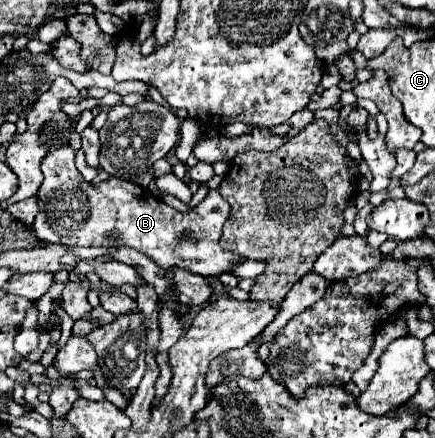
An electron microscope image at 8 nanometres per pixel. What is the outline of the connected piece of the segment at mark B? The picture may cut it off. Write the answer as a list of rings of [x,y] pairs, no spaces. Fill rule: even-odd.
[[[70,144],[50,150],[40,168],[44,182],[36,194],[38,214],[32,230],[44,244],[130,246],[162,268],[178,266],[202,276],[220,276],[246,260],[220,246],[222,226],[230,216],[230,206],[218,190],[210,190],[196,208],[180,214],[148,188],[132,182],[120,182],[108,176],[98,186],[92,186],[74,166],[74,148]],[[110,232],[118,232],[118,236],[110,236]]]

